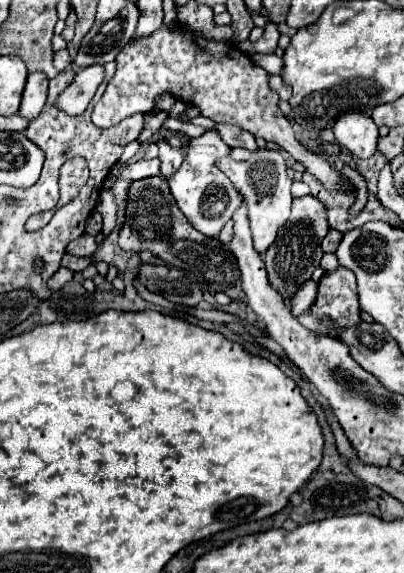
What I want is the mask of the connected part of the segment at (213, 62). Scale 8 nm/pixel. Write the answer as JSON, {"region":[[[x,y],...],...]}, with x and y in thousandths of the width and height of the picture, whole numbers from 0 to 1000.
{"region":[[[401,42],[386,56],[337,66],[287,98],[287,129],[267,143],[252,171],[233,185],[228,213],[248,223],[272,223],[327,199],[366,199],[391,192],[386,175],[406,164],[431,168],[495,192],[500,202],[540,216],[574,216],[624,230],[658,248],[683,248],[723,269],[733,283],[757,290],[812,332],[847,325],[842,304],[792,269],[757,262],[733,241],[718,213],[688,185],[688,164],[663,147],[668,129],[624,108],[624,101],[589,87],[579,73],[520,70],[495,52],[455,42]]]}

